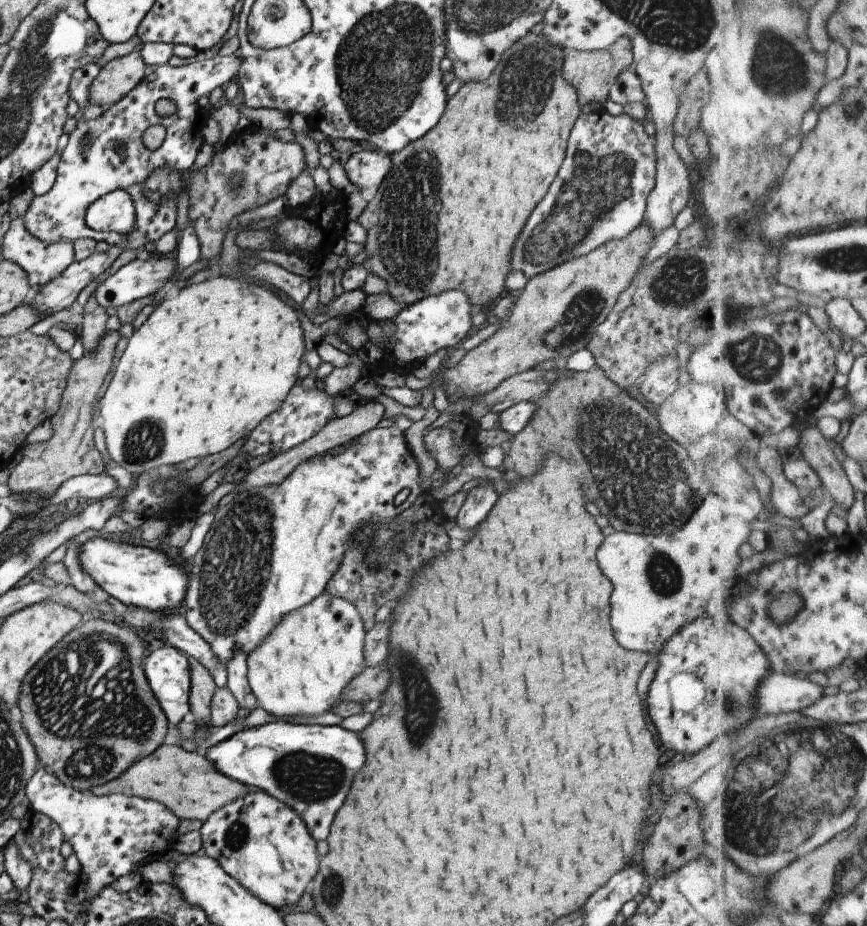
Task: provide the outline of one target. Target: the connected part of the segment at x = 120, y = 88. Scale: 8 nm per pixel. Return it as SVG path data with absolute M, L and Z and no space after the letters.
M138 50L115 58L100 68L88 87L89 104L98 104L104 109L121 101L146 74L146 64Z

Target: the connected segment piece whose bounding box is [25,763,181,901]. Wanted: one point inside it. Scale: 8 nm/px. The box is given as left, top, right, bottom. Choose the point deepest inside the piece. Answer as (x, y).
(112, 835)

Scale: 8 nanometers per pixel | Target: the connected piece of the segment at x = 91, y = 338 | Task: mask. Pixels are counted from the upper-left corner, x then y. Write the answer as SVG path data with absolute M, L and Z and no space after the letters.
M96 292L92 293L85 306L83 313L82 336L83 350L86 353L93 351L99 345L99 340L107 331L107 310L97 301Z

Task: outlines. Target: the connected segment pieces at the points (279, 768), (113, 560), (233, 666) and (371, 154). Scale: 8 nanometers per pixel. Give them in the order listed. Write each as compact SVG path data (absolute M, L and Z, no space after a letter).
M286 722L242 729L209 746L204 756L228 778L262 789L291 806L304 819L316 842L328 838L332 820L352 786L352 774L364 766L366 758L360 738L338 725Z
M93 537L80 545L79 563L81 569L92 577L101 594L115 601L120 607L144 608L162 611L163 608L176 608L185 599L188 578L182 566L168 560L165 554L148 547L136 546L120 540L113 541L103 537Z
M236 651L227 662L227 687L236 697L242 714L248 714L257 708L257 698L247 679L247 656L244 651Z
M368 147L360 152L353 152L345 164L347 177L359 189L380 186L392 168L392 156L383 151Z

